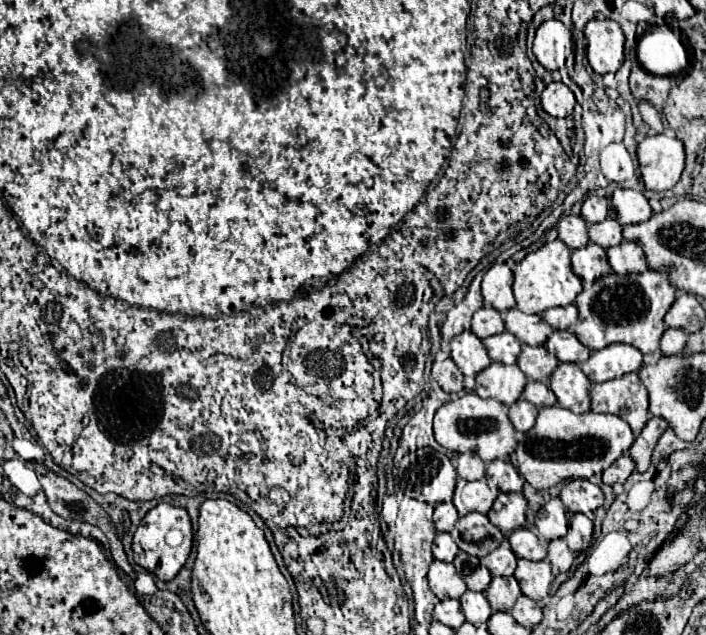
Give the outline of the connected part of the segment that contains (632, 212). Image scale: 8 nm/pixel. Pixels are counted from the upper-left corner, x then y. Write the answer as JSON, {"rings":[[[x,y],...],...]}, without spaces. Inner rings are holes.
{"rings":[[[615,189],[615,193],[611,195],[611,205],[621,225],[643,223],[653,215],[645,195],[633,189]]]}

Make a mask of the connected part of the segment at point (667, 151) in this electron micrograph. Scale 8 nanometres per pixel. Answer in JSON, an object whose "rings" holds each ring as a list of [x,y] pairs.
{"rings":[[[653,135],[637,145],[641,179],[651,191],[673,189],[685,165],[685,149],[677,137]]]}

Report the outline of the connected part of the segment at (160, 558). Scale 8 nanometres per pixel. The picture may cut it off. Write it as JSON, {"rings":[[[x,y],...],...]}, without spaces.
{"rings":[[[159,503],[141,519],[133,535],[133,557],[143,569],[153,573],[161,581],[171,581],[179,573],[179,569],[185,565],[192,545],[192,523],[187,511],[171,503]]]}

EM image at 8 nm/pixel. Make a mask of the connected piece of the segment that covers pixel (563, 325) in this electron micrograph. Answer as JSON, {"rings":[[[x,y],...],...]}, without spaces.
{"rings":[[[565,305],[565,307],[547,309],[547,311],[543,311],[543,319],[553,329],[569,329],[571,325],[577,323],[577,307],[575,305]]]}

